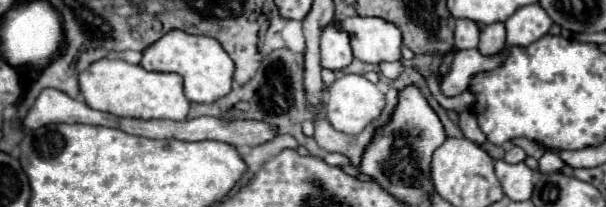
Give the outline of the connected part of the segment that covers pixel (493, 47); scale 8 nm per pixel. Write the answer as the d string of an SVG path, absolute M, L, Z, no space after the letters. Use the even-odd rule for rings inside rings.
M498 22L498 24L490 24L482 30L480 34L480 46L478 50L484 54L484 56L492 56L492 54L498 54L502 48L504 48L504 40L506 40L506 30L504 30L504 24Z

